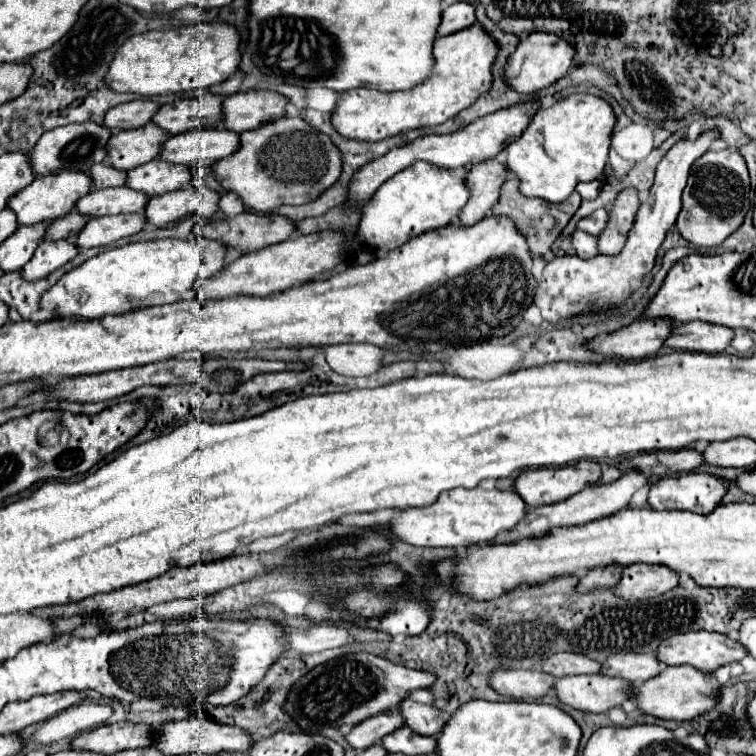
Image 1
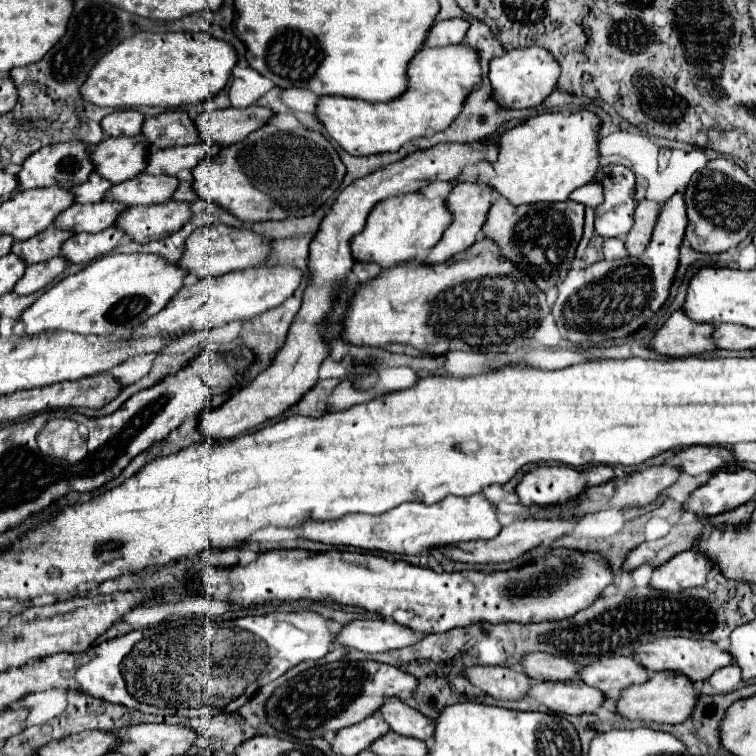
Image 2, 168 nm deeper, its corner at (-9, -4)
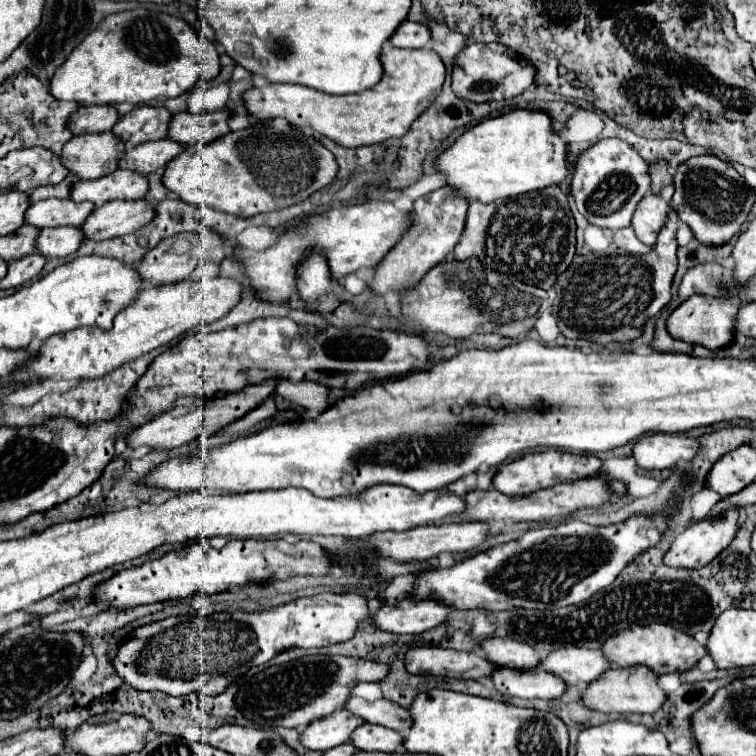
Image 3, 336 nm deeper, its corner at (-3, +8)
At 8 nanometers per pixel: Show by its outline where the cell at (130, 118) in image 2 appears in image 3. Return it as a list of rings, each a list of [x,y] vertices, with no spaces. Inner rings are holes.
[[[79,106],[77,112],[69,116],[67,128],[73,136],[81,136],[85,132],[95,134],[113,128],[115,120],[119,120],[119,114],[113,106]]]

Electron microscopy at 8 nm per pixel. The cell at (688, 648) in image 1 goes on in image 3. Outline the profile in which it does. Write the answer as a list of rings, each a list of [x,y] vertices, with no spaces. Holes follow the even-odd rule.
[[[647,624],[647,626],[631,626],[625,630],[619,630],[605,640],[603,652],[605,652],[605,658],[615,666],[643,664],[655,674],[691,670],[707,654],[705,646],[695,642],[693,636],[685,632],[677,632],[677,628],[669,624]]]

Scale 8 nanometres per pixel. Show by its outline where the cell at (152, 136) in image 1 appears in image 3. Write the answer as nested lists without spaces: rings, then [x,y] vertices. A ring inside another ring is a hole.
[[[101,132],[101,134],[85,134],[85,136],[73,136],[61,152],[61,164],[75,174],[81,180],[95,180],[101,176],[111,174],[117,168],[117,160],[121,160],[121,156],[125,154],[125,144],[121,144],[121,140],[113,140],[113,136],[109,136],[109,132]]]

